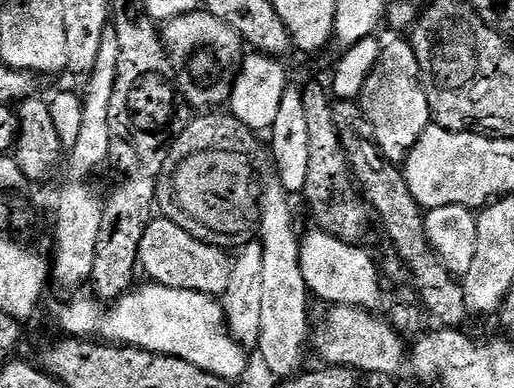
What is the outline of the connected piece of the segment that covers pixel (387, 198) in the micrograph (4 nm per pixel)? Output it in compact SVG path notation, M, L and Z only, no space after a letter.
M333 100L334 127L338 127L338 139L346 151L346 159L352 168L352 176L371 212L380 216L380 223L388 235L387 240L395 246L398 255L412 273L411 284L416 289L418 301L426 310L427 316L440 321L444 327L463 326L464 286L449 273L442 259L434 251L424 226L425 210L410 195L410 187L404 178L403 168L397 162L388 161L380 150L371 123L366 119L364 108L359 100Z

